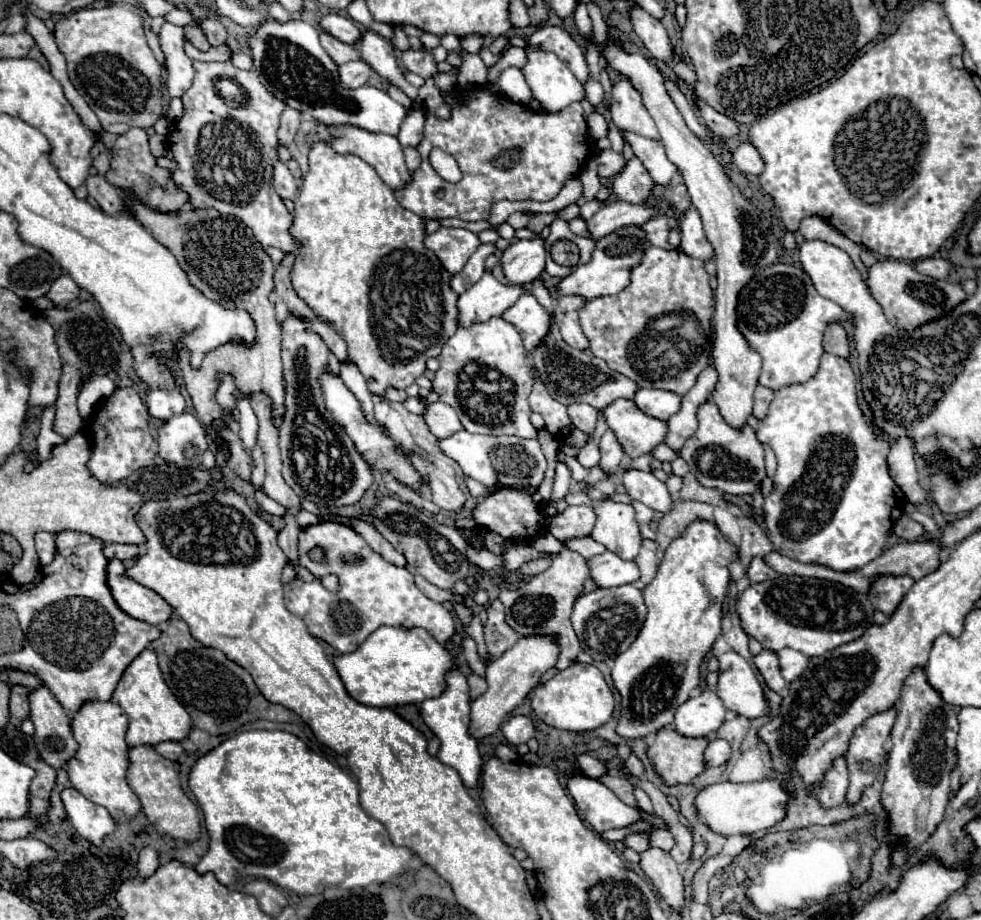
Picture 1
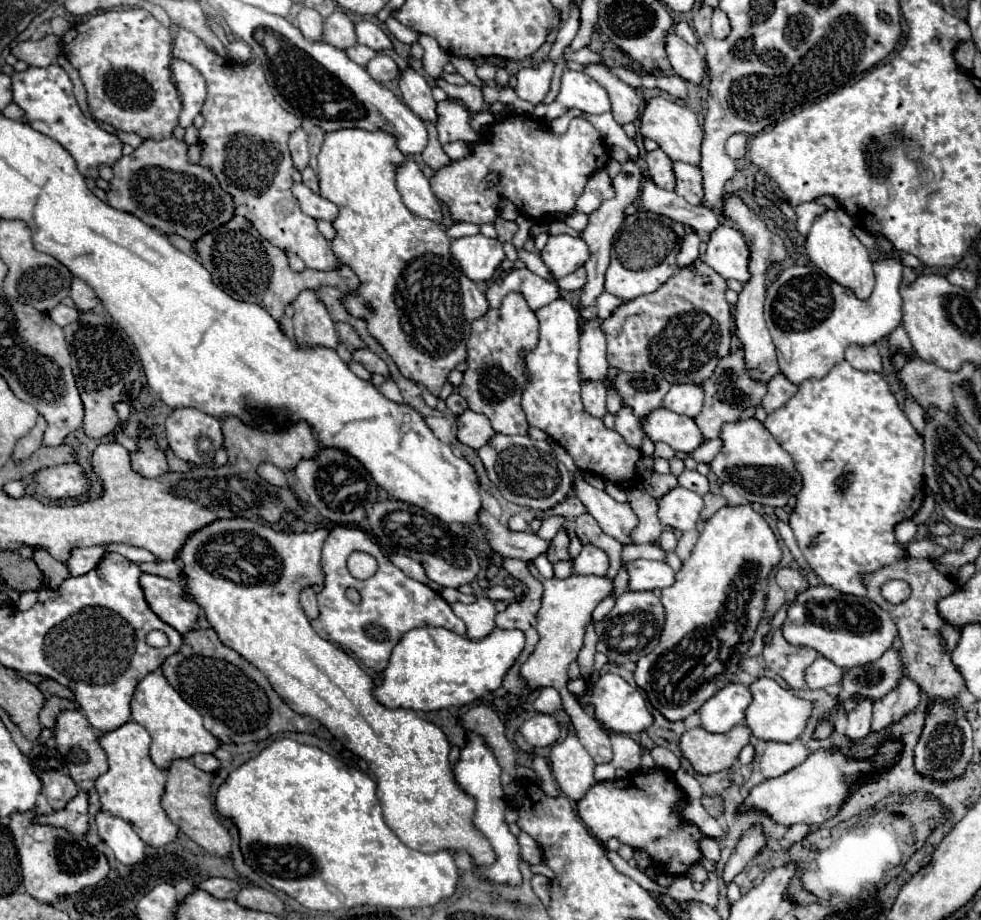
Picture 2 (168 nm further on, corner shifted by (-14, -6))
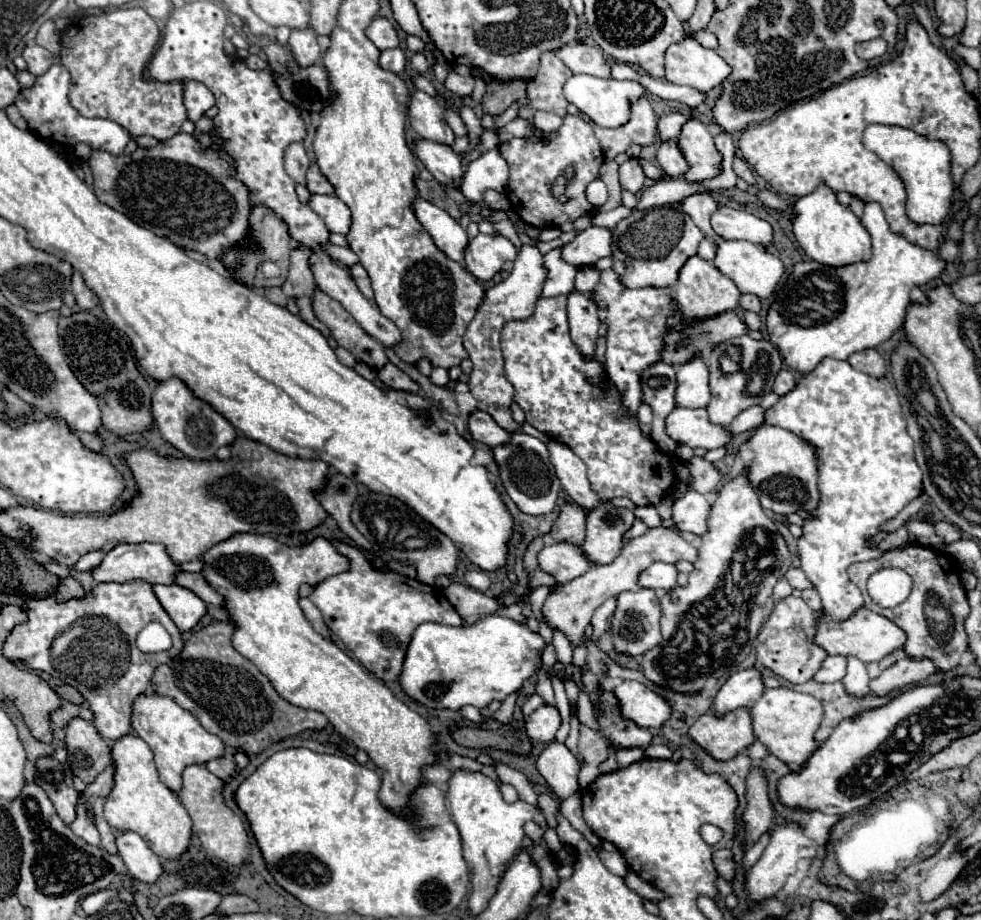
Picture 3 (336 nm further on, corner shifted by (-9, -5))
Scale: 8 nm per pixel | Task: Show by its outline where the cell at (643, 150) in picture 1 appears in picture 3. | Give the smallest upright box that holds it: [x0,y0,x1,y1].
[682,192,722,246]

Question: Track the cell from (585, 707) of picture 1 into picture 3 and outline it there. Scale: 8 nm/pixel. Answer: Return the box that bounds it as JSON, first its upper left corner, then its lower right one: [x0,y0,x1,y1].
[614,680,672,728]

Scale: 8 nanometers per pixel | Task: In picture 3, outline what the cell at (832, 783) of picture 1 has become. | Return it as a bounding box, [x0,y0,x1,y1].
[844,658,870,696]

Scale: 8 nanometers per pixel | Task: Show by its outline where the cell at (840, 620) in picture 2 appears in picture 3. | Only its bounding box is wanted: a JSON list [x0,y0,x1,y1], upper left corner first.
[816,608,906,662]

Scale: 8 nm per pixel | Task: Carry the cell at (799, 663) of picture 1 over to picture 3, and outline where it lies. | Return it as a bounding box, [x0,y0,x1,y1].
[814,656,846,682]

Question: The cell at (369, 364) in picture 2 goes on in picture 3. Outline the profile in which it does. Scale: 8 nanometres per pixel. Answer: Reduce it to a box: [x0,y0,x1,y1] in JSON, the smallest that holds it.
[378,364,422,392]

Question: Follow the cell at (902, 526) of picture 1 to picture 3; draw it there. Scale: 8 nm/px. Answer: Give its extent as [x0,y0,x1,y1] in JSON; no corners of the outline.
[934,522,962,544]

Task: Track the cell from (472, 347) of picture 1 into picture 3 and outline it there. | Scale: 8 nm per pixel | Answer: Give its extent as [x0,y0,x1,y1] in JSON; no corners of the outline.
[464,224,548,432]

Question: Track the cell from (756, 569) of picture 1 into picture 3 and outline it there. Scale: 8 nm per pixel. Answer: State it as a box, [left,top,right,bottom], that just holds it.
[786,568,812,590]

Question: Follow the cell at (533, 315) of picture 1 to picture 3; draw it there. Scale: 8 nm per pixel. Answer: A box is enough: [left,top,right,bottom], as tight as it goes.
[500,296,682,506]

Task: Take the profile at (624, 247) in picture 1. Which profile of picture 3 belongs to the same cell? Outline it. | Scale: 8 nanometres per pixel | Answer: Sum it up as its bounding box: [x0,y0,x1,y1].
[612,204,702,288]

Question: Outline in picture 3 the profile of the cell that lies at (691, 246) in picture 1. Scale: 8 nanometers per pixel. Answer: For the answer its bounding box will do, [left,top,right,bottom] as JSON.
[714,240,784,298]

